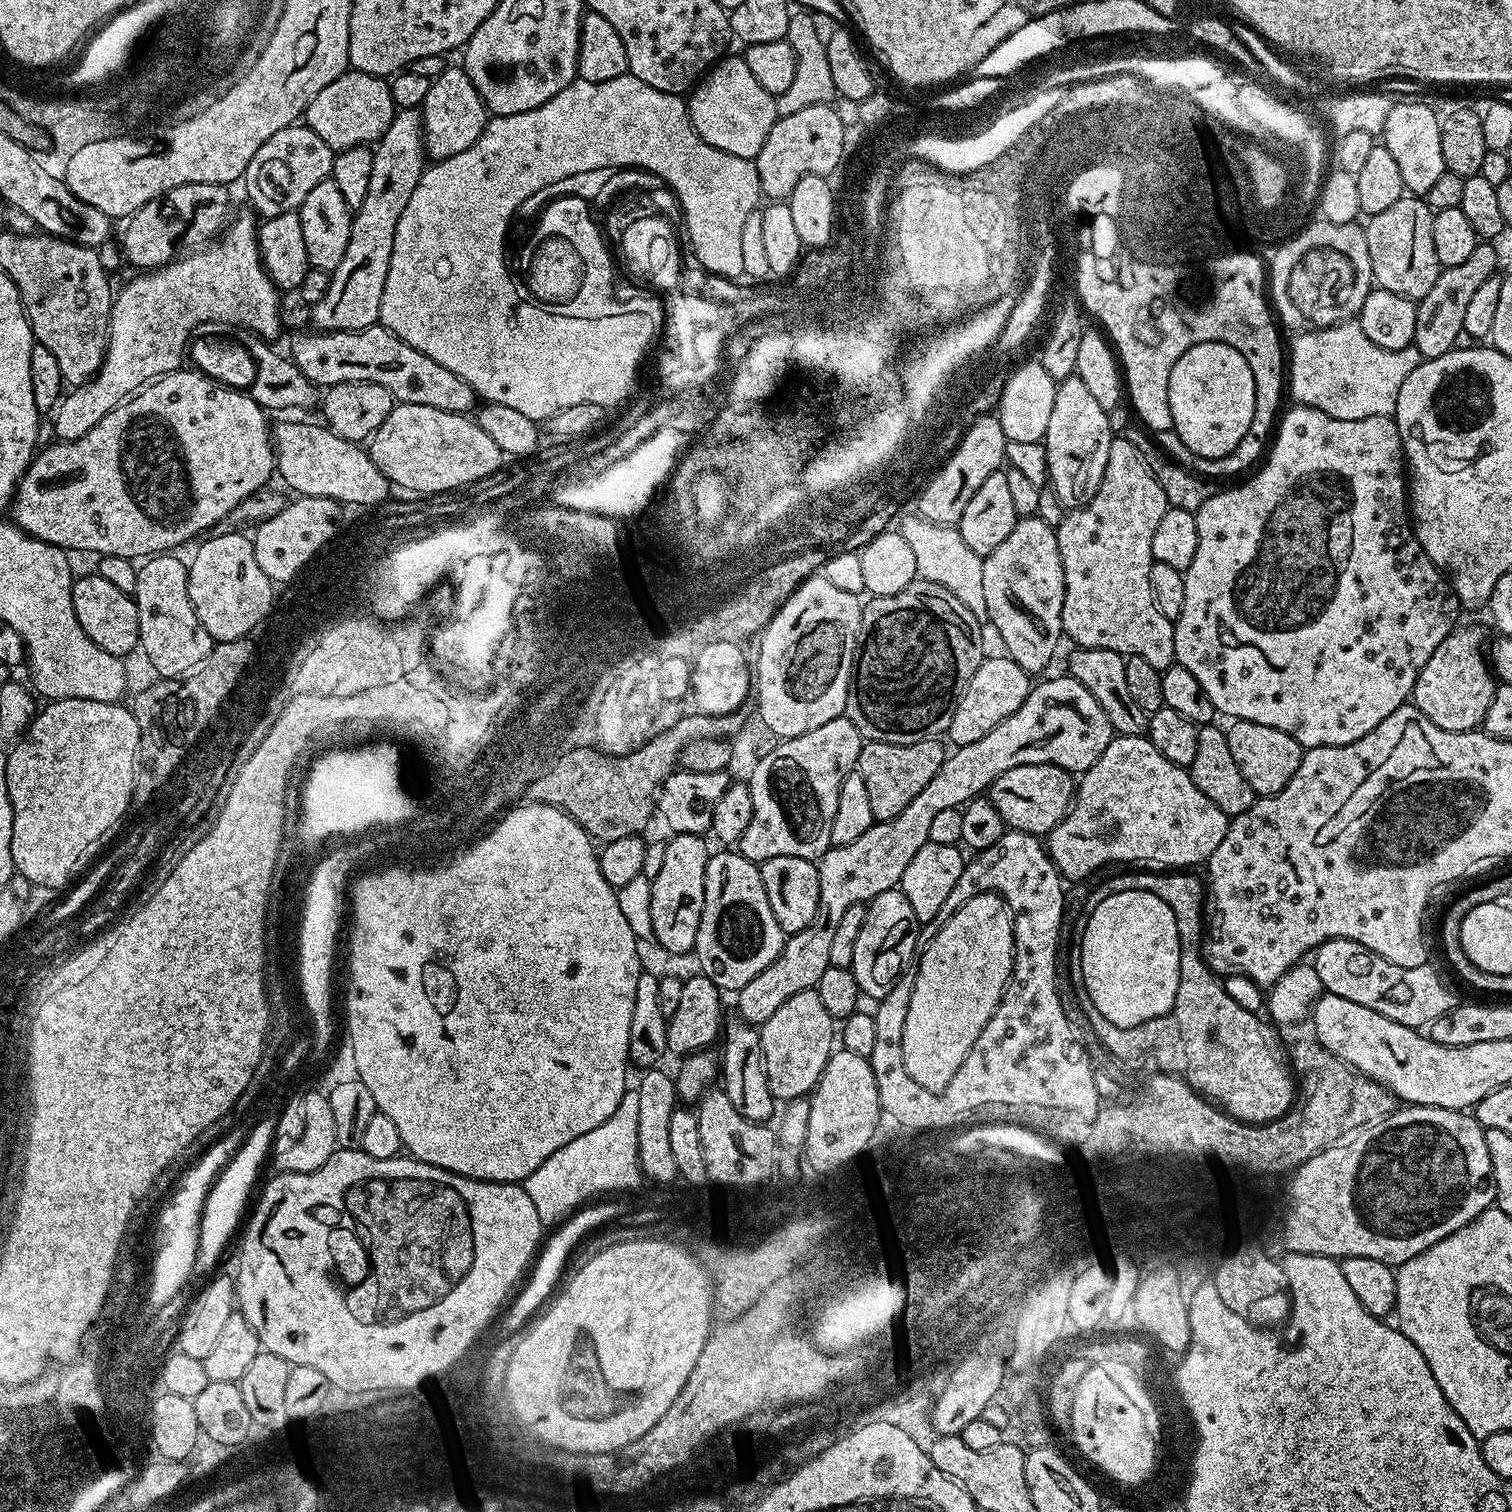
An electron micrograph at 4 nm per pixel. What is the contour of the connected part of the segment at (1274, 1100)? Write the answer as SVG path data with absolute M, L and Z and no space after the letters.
M1132 870L1132 880L1120 877L1116 892L1146 890L1174 910L1180 939L1174 1015L1185 1050L1188 1083L1241 1124L1268 1126L1283 1121L1294 1103L1294 1080L1285 1053L1280 1053L1273 1025L1263 1024L1250 1009L1243 1008L1205 962L1202 937L1206 932L1206 884L1192 874L1188 870Z

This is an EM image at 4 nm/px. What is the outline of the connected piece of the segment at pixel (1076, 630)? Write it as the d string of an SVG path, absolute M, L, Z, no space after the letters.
M1126 438L1113 439L1110 458L1106 462L1100 489L1090 503L1073 508L1064 521L1056 527L1058 554L1064 571L1064 601L1060 615L1063 635L1068 636L1077 648L1101 648L1114 650L1125 658L1146 658L1150 666L1166 669L1176 664L1173 621L1167 620L1154 606L1150 590L1150 570L1153 566L1152 543L1154 530L1162 514L1170 507L1162 486L1154 478L1145 453L1136 449L1136 444Z

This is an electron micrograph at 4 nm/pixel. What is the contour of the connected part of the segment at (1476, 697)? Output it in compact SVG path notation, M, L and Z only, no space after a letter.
M1453 628L1451 634L1446 637L1430 654L1430 662L1422 666L1418 674L1418 682L1414 682L1414 690L1410 697L1411 703L1415 704L1434 726L1442 726L1442 730L1454 730L1455 732L1470 732L1479 729L1486 718L1486 710L1490 710L1490 702L1494 698L1498 687L1497 677L1494 669L1486 655L1486 644L1484 648L1484 632L1480 628Z

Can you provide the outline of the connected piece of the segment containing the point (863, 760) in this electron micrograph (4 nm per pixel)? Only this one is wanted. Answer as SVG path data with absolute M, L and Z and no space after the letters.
M936 738L909 744L877 740L861 743L856 768L862 774L862 783L866 785L873 821L898 818L898 814L902 814L902 810L906 810L906 806L918 798L918 793L930 783L930 778L938 774L938 766L942 766L946 748L940 743Z

